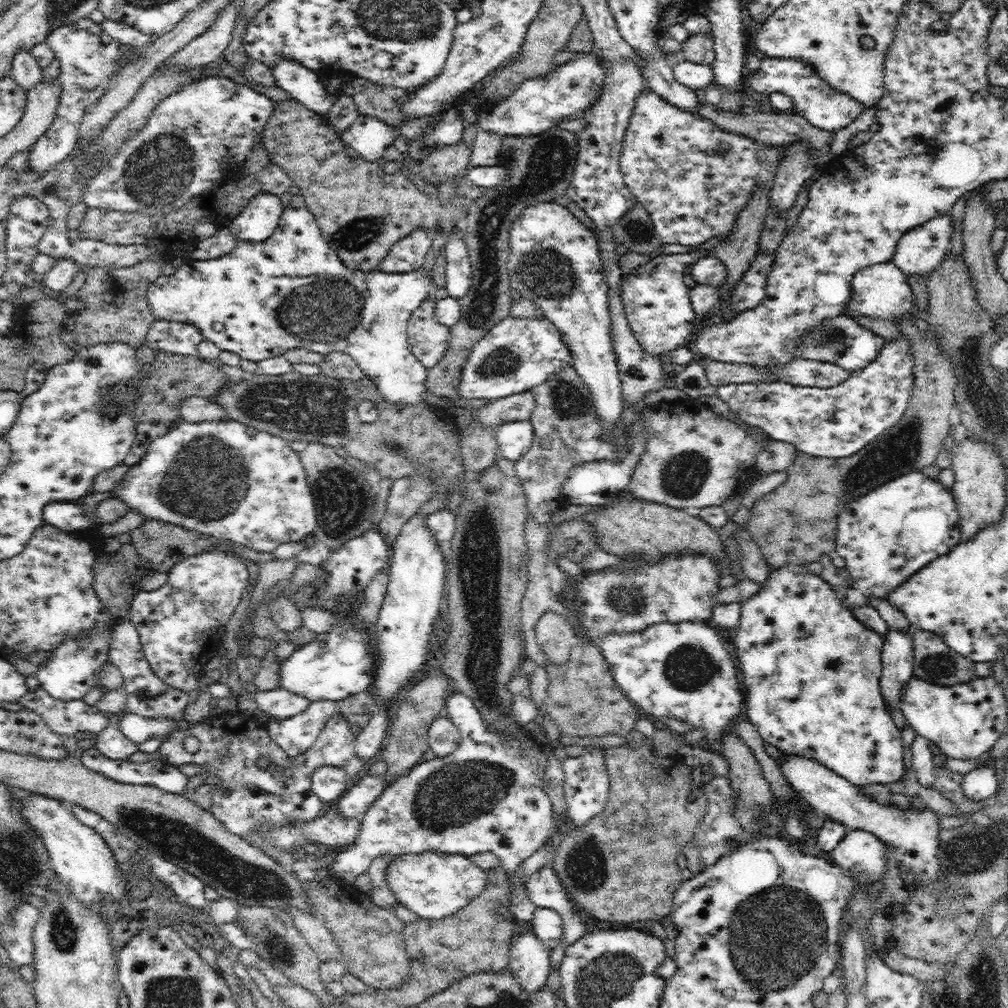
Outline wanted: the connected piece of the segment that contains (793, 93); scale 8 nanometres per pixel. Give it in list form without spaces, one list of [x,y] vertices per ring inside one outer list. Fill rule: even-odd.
[[[765,56],[761,59],[760,70],[752,73],[747,72],[745,81],[748,81],[749,86],[752,86],[756,92],[787,94],[792,99],[793,112],[809,120],[810,124],[828,131],[836,132],[840,128],[848,126],[867,109],[864,104],[856,101],[848,93],[830,87],[820,77],[820,73],[816,73],[816,69],[802,59],[778,59]]]

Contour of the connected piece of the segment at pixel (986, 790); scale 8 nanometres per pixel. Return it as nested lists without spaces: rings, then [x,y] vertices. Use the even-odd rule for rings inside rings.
[[[988,762],[982,767],[972,769],[964,775],[962,791],[966,800],[972,802],[986,801],[1000,790],[1000,777]]]

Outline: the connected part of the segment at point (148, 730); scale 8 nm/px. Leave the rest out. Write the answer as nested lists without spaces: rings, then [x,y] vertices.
[[[127,713],[119,721],[121,732],[135,744],[144,744],[160,735],[172,734],[180,727],[172,718],[146,718],[133,713]]]

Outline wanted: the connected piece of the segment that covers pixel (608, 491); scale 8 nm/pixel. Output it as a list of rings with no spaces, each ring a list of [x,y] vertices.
[[[642,431],[633,440],[630,452],[619,463],[610,460],[592,461],[571,468],[566,482],[563,484],[563,494],[569,504],[583,504],[590,506],[615,505],[622,491],[627,491],[630,476],[634,472],[636,462],[640,460],[644,451],[643,443],[646,442],[646,433]]]

